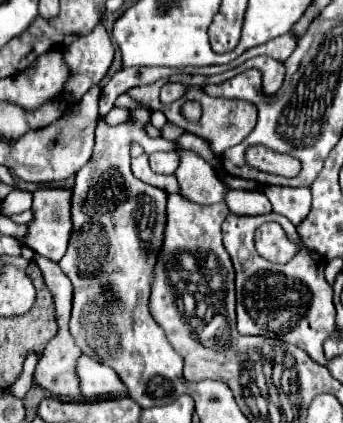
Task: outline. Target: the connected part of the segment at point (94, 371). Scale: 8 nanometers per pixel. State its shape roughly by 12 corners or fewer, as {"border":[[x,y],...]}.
{"border":[[80,355],[76,375],[86,401],[126,395],[108,365]]}

